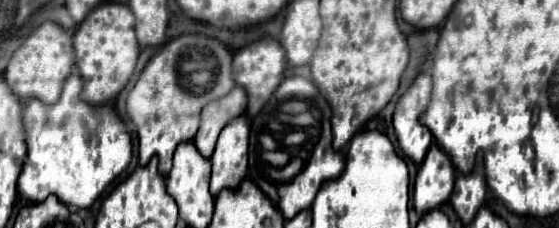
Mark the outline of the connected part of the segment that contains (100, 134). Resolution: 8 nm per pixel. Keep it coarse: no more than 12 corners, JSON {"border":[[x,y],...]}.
{"border":[[71,74],[23,104],[17,188],[89,208],[131,162],[111,104]]}

